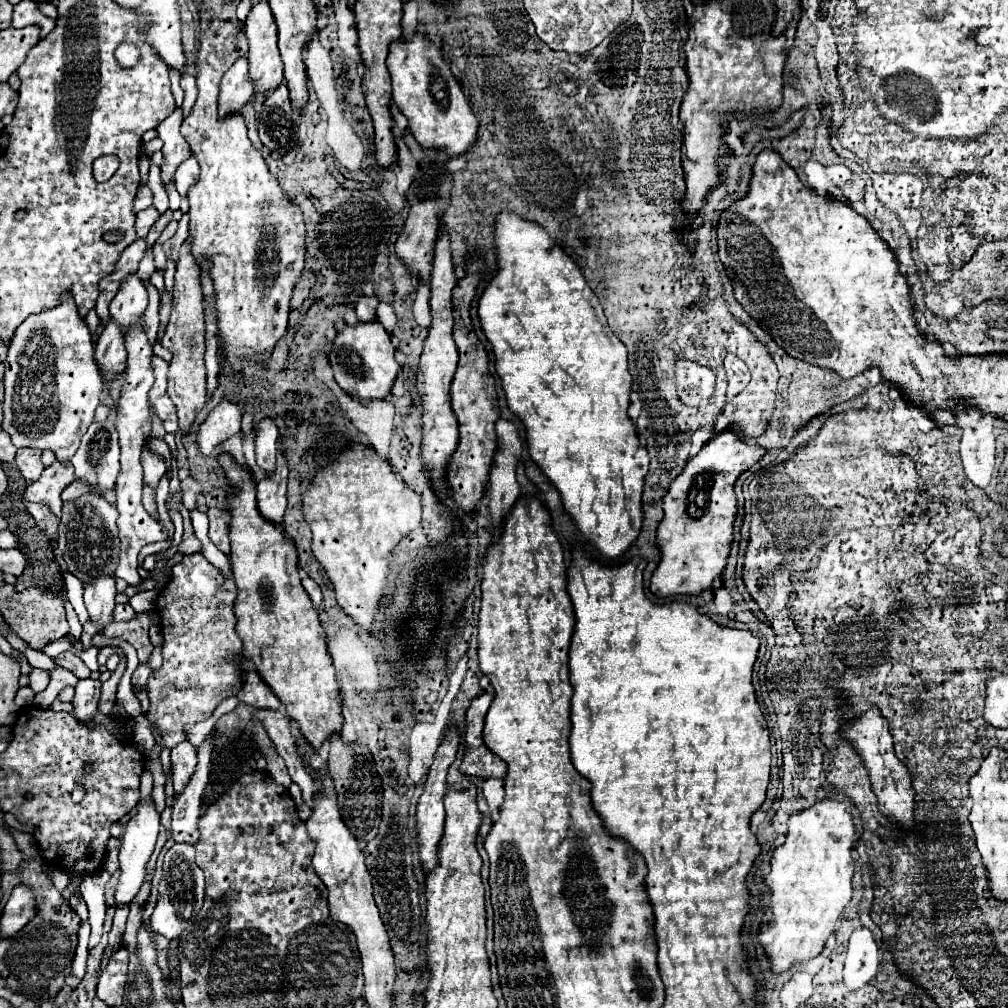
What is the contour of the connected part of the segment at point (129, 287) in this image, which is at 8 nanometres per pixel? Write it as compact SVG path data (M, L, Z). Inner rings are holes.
M132 273L124 277L124 283L120 283L120 291L116 291L116 297L110 303L110 315L124 327L124 331L128 331L130 325L134 325L136 319L144 313L146 305L146 287L138 279L138 275Z

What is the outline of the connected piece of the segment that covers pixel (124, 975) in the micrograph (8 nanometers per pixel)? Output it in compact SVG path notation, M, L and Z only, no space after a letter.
M122 947L110 957L108 965L100 973L100 983L96 987L98 999L102 999L108 1007L122 1005L126 981L128 981L128 951Z

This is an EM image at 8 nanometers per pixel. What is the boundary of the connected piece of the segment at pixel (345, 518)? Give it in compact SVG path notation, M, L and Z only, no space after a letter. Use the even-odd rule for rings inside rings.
M352 445L348 451L340 455L336 463L328 465L314 477L314 483L304 493L304 515L312 529L312 551L334 585L338 605L348 617L354 619L356 625L372 631L374 619L382 607L384 589L388 587L388 557L392 555L392 549L412 529L416 529L416 525L420 525L420 497L394 475L392 467L374 449L368 449L364 445Z

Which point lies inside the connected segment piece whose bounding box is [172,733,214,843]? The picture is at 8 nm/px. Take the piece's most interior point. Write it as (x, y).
(186, 807)

